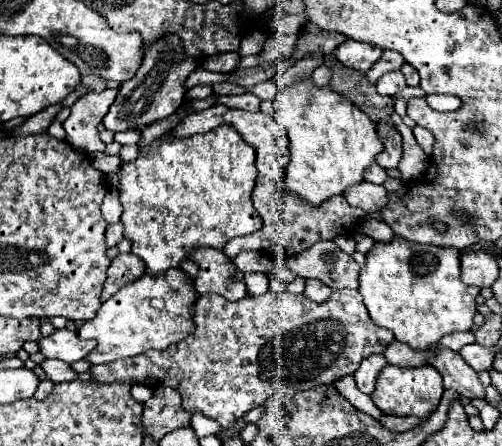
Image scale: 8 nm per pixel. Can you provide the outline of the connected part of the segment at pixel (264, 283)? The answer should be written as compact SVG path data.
M246 273L244 283L246 283L250 295L260 295L260 293L266 293L270 289L268 277L264 273Z

